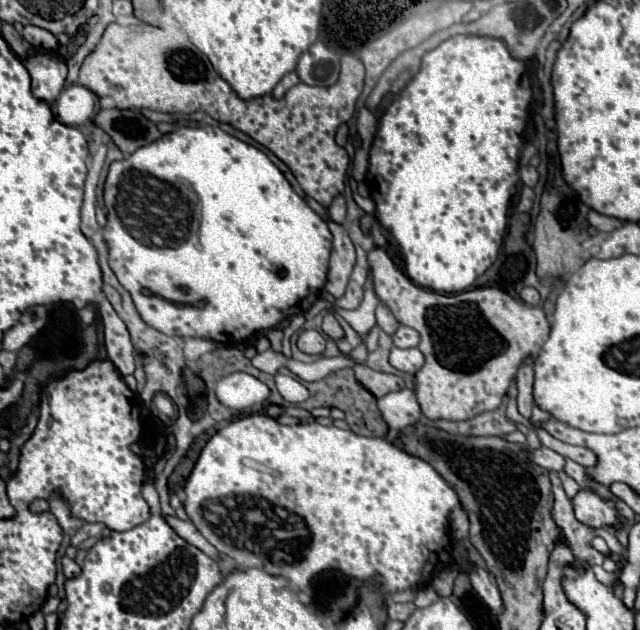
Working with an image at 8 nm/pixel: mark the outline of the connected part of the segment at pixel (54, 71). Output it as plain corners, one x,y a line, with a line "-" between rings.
48,52
48,56
30,56
24,60
24,66
32,76
32,94
44,102
56,100
66,82
66,64
56,54

